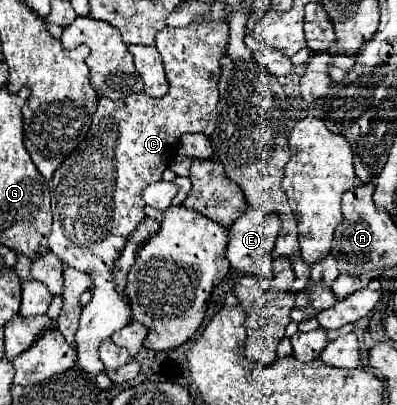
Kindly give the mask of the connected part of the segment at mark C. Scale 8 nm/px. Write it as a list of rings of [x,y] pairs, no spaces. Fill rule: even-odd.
[[[191,22],[183,28],[165,26],[157,34],[157,50],[163,58],[163,66],[169,83],[167,94],[163,98],[151,98],[145,92],[131,94],[123,100],[109,100],[101,98],[97,104],[97,112],[93,114],[93,124],[85,136],[85,140],[69,154],[69,160],[63,160],[61,166],[55,170],[53,178],[49,180],[51,190],[51,212],[53,212],[53,228],[49,234],[49,248],[51,252],[71,268],[87,272],[93,278],[93,298],[83,308],[77,338],[77,364],[91,376],[103,370],[99,360],[99,344],[111,338],[113,332],[121,330],[131,320],[129,302],[119,296],[117,284],[113,280],[115,262],[121,256],[127,240],[133,236],[135,228],[145,220],[143,214],[143,200],[141,190],[151,182],[161,180],[163,170],[169,166],[171,158],[175,156],[175,144],[185,132],[201,132],[211,136],[217,122],[217,72],[219,72],[219,58],[225,54],[229,42],[229,24],[227,22]]]

